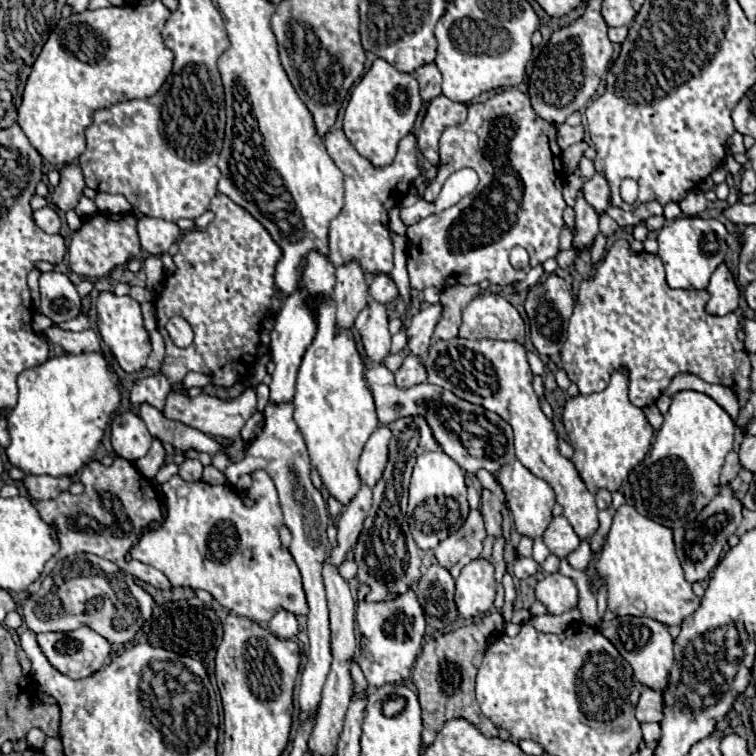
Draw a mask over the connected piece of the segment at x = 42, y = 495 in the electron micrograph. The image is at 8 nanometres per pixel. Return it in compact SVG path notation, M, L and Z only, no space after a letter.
M26 476L24 480L24 488L28 490L32 500L52 500L56 498L60 492L68 490L72 478L64 476L64 478L52 478L52 476Z

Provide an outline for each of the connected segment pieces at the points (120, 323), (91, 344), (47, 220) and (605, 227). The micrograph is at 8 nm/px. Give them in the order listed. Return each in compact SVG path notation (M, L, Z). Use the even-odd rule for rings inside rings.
M100 292L98 300L96 300L96 312L98 312L98 320L96 320L98 334L104 340L104 344L112 350L112 354L118 360L120 368L124 372L142 370L152 346L150 346L148 332L142 324L140 304L130 296L116 296L114 292Z
M56 326L44 330L40 334L46 342L62 346L68 354L84 354L84 352L98 352L104 354L102 344L98 340L98 334L94 330L82 330L82 332L70 332L70 330L60 330Z
M46 206L46 208L42 208L42 210L36 210L36 212L34 212L34 220L36 220L36 224L38 224L44 232L48 232L48 234L58 234L58 232L60 232L60 226L62 226L60 216L58 216L56 210L50 208L50 206Z
M600 214L600 232L602 232L606 238L608 238L608 236L612 236L618 228L620 228L620 226L618 226L610 216Z

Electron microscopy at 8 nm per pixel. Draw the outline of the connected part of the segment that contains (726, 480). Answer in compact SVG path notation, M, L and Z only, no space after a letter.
M730 452L730 454L726 456L726 464L724 464L722 472L720 472L720 486L730 484L730 482L736 478L738 470L740 470L740 466L738 466L738 454L736 454L736 452Z

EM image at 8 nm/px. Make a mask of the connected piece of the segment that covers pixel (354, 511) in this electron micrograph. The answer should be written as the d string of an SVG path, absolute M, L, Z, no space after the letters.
M362 484L360 492L352 498L352 502L342 510L342 514L338 516L336 524L338 524L338 548L330 550L328 556L332 560L332 564L340 566L348 554L350 548L354 548L360 532L362 532L362 524L366 518L366 512L372 506L372 490Z

